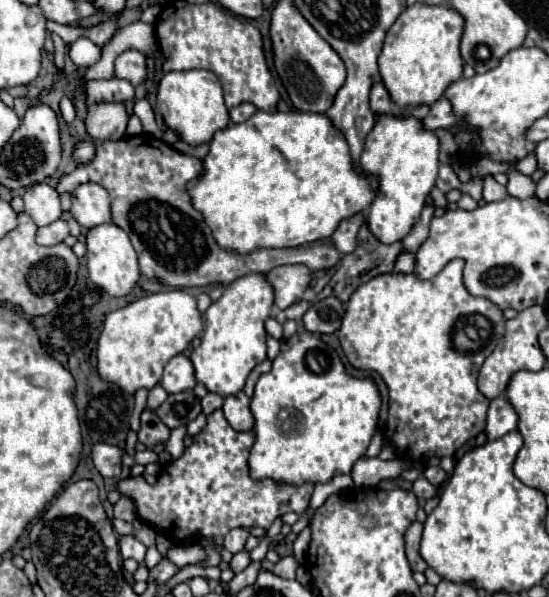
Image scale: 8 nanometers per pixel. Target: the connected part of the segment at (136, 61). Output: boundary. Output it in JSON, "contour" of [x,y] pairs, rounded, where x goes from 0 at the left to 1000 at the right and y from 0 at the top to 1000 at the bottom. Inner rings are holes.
{"contour":[[[228,84],[209,97],[209,131],[231,131],[242,144],[253,144],[264,127],[264,94],[257,87]]]}

